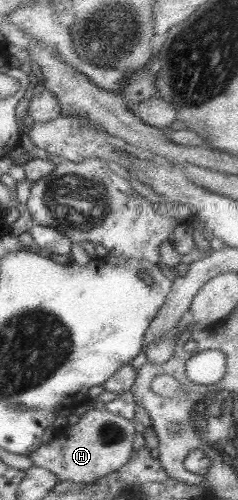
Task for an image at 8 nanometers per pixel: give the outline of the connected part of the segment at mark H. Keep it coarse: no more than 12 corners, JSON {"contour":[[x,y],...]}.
{"contour":[[91,408],[27,456],[59,482],[121,469],[135,423]]}

